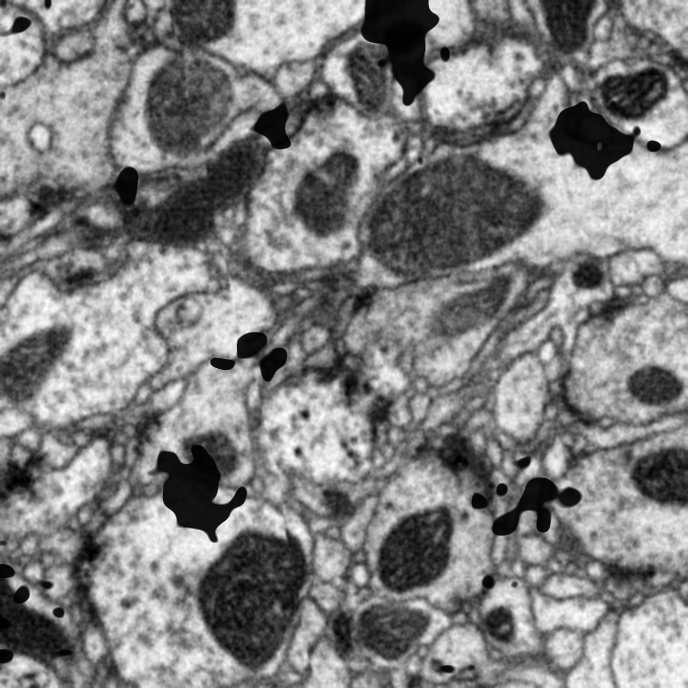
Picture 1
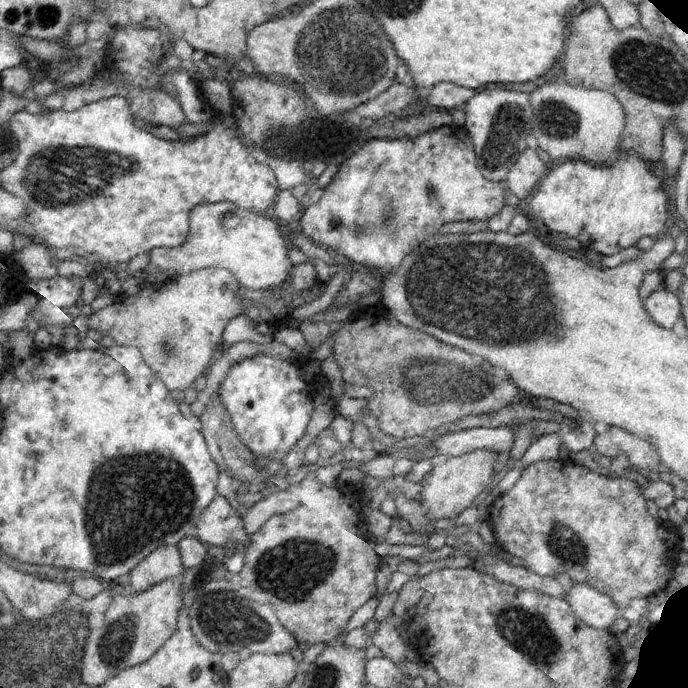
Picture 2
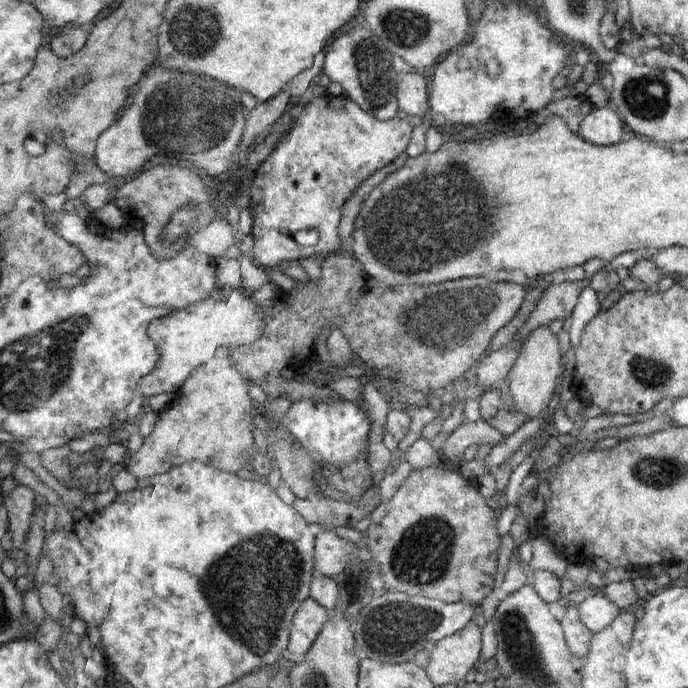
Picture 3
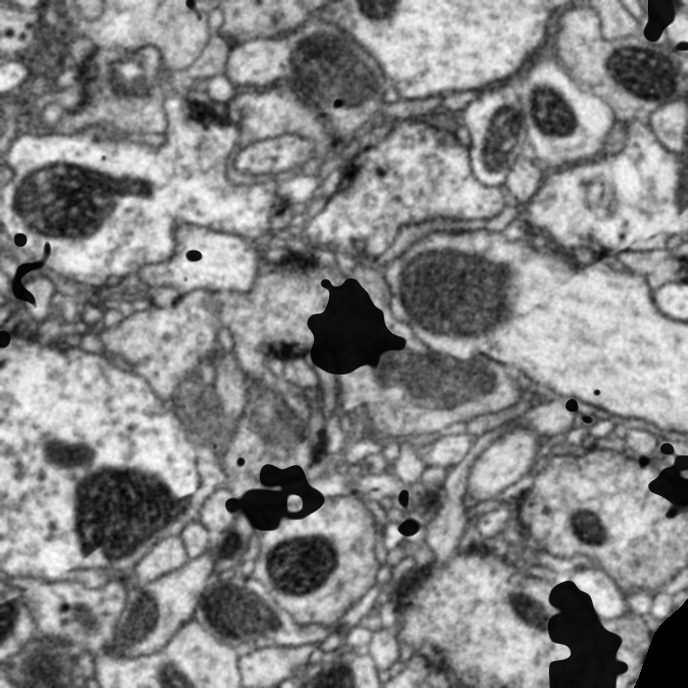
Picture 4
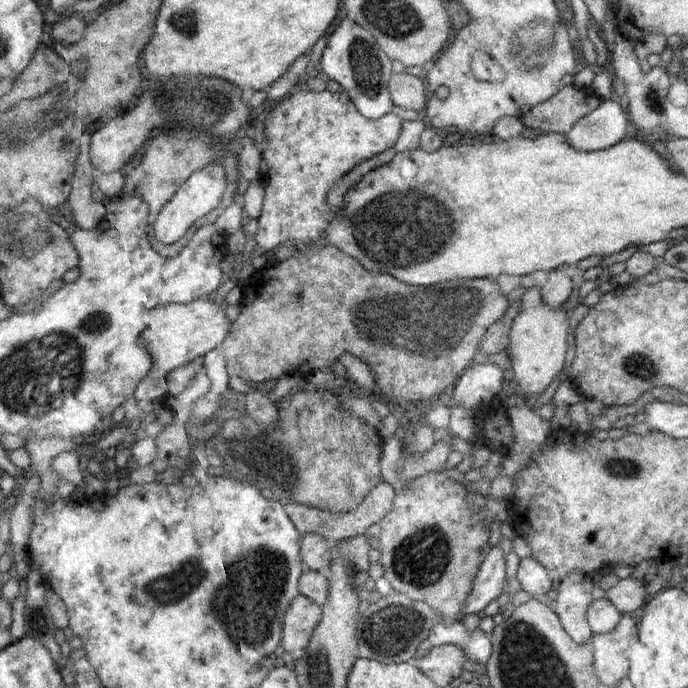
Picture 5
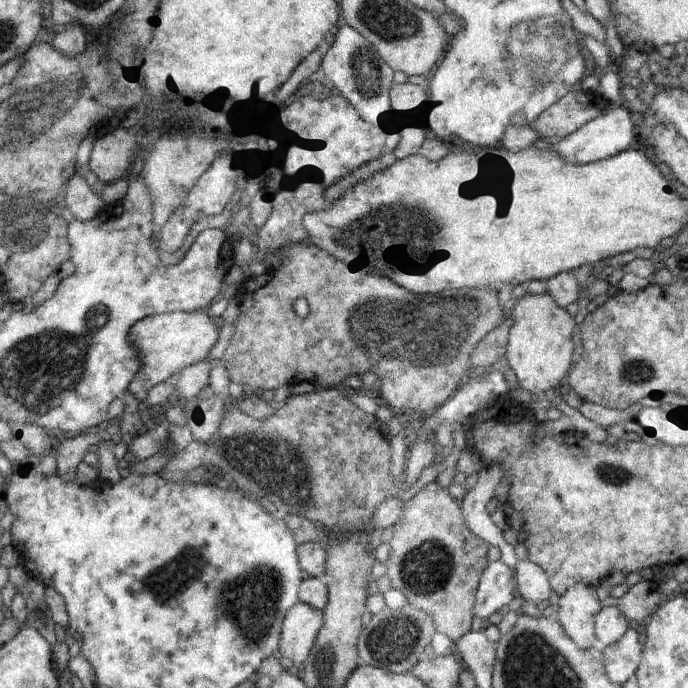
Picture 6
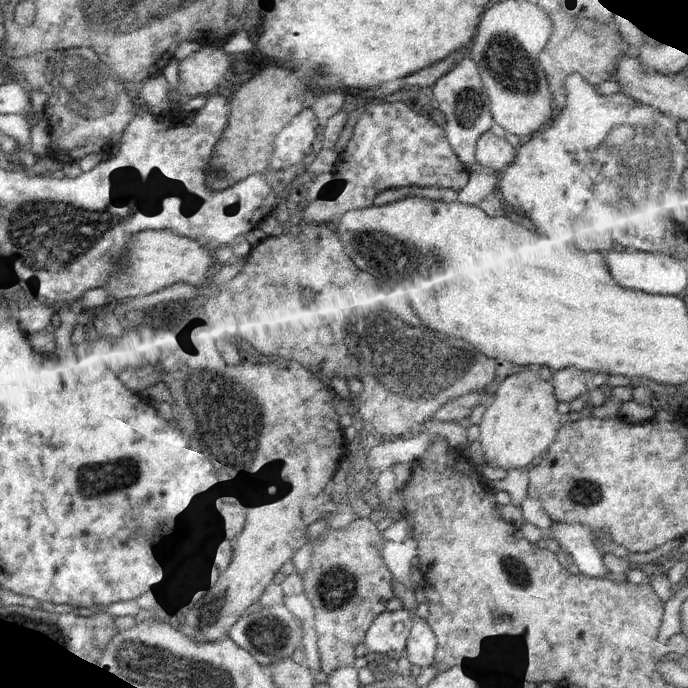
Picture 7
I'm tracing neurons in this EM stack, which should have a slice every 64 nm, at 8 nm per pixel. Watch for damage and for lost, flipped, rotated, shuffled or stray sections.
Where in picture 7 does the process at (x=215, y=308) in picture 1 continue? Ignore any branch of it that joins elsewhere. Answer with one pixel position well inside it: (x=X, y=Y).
(x=158, y=260)

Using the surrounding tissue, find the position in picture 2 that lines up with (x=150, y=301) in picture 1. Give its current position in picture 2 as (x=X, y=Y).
(x=203, y=186)

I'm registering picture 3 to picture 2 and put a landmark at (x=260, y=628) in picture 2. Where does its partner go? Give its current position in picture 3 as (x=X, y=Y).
(x=427, y=619)

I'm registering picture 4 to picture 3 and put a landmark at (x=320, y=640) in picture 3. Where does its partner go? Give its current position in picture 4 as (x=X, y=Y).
(x=166, y=580)

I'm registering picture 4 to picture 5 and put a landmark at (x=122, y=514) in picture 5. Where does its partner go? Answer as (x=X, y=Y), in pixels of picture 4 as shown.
(x=60, y=365)

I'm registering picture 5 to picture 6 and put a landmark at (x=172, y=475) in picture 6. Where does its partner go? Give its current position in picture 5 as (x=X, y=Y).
(x=174, y=483)

